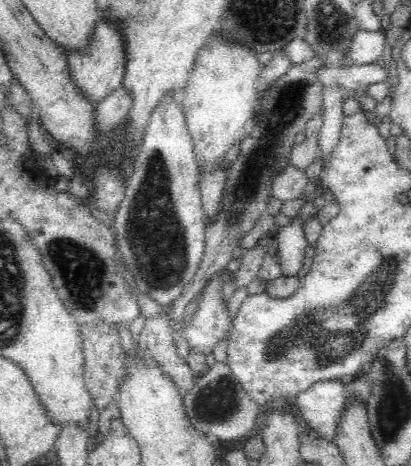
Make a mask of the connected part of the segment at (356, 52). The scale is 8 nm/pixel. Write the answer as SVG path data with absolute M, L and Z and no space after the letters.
M358 30L347 50L347 58L352 65L374 63L386 47L385 38L382 31Z

